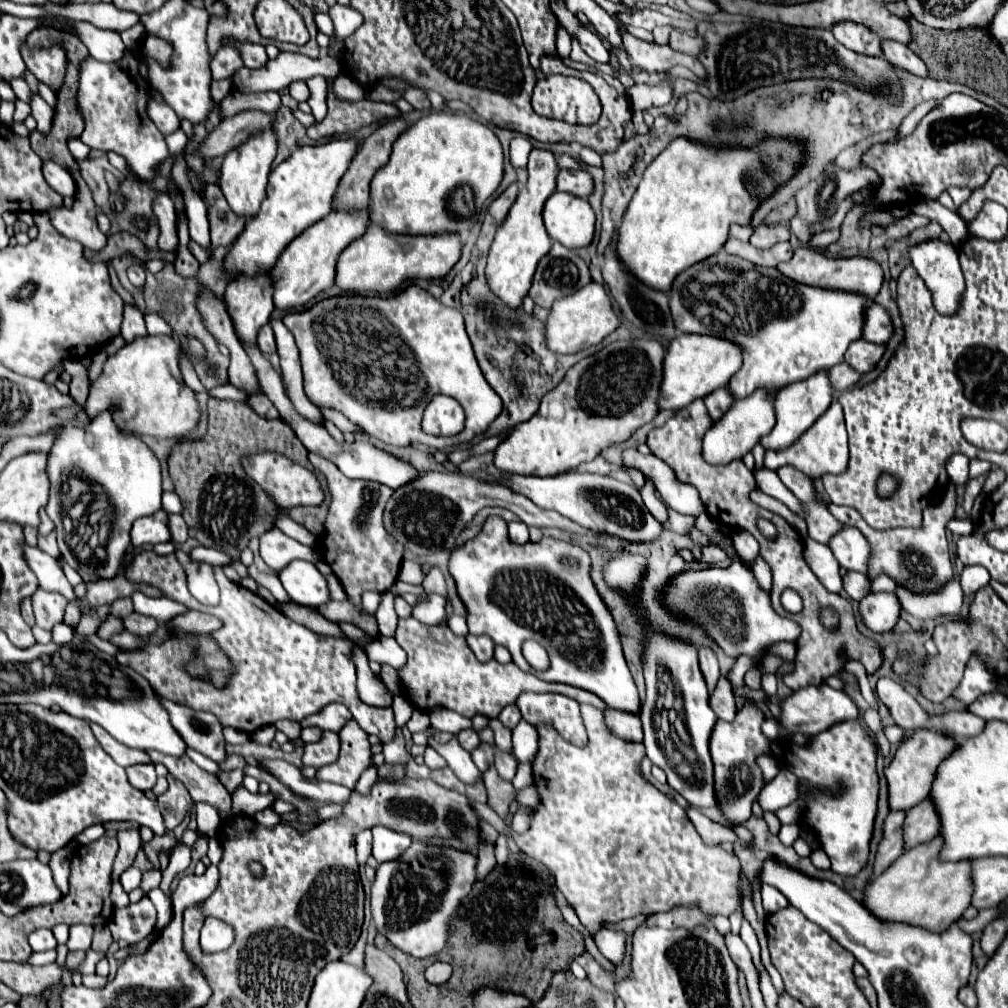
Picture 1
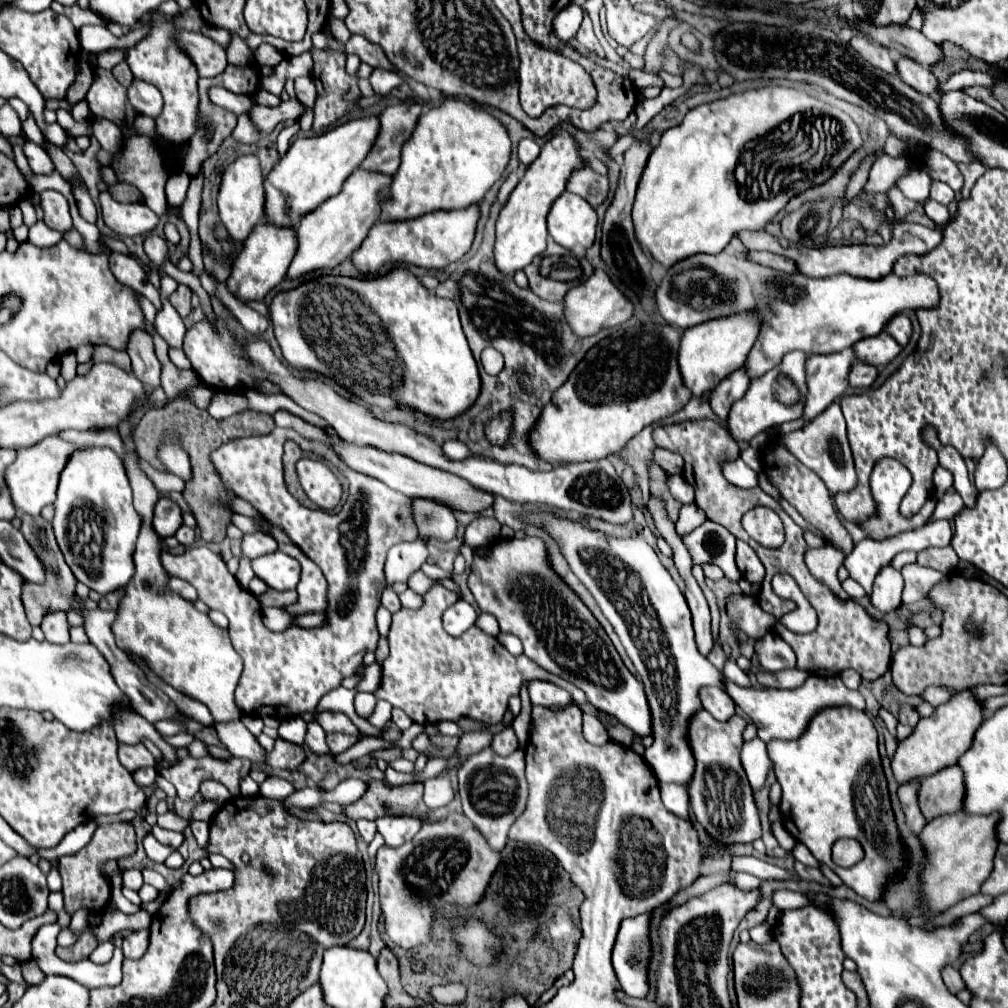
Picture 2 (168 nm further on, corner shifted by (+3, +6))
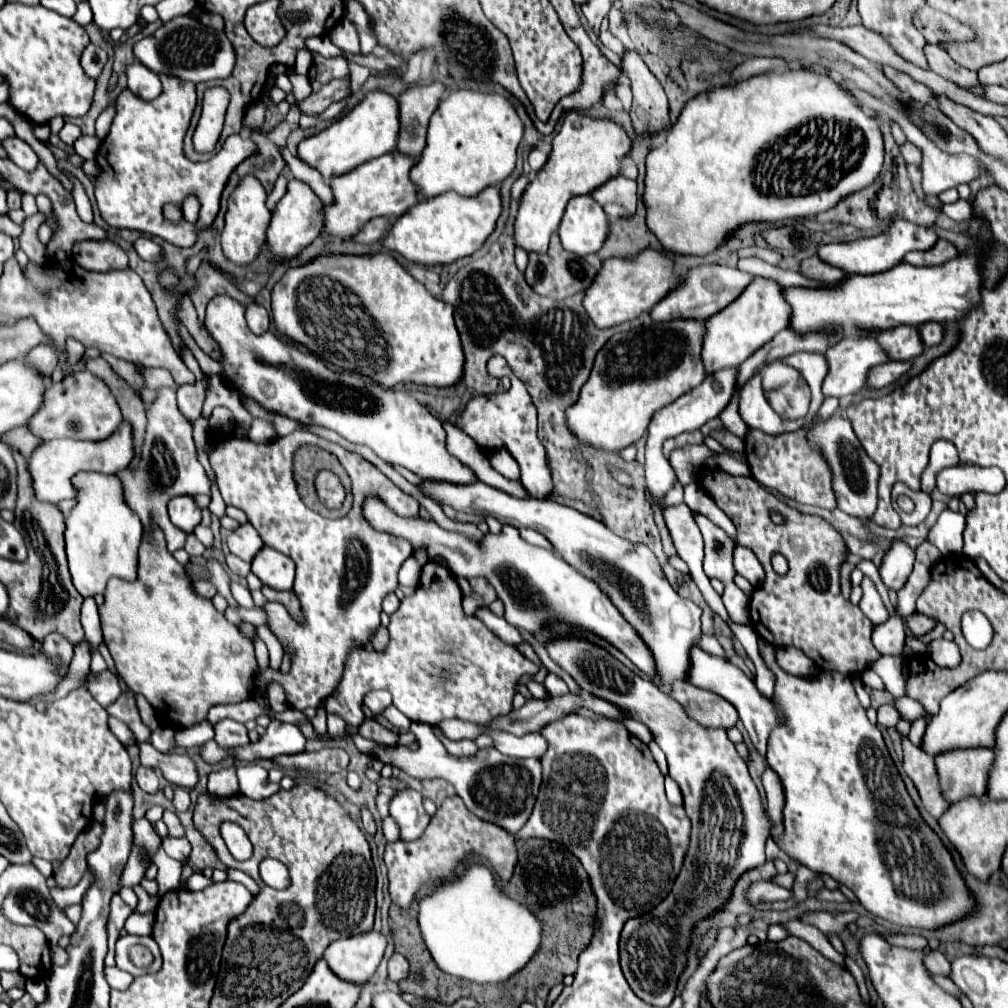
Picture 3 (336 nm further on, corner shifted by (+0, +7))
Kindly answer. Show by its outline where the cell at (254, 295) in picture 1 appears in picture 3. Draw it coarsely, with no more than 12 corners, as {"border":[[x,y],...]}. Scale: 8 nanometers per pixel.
{"border":[[292,179],[276,203],[266,243],[290,261],[322,231],[324,203]]}

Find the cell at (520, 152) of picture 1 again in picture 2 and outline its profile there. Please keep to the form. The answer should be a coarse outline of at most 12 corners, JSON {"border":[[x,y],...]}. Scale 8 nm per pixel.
{"border":[[533,140],[519,142],[519,160],[529,166],[541,148]]}

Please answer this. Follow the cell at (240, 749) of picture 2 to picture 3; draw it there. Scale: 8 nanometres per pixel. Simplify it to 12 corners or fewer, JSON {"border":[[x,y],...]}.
{"border":[[232,719],[218,721],[214,741],[220,747],[246,747],[246,727]]}

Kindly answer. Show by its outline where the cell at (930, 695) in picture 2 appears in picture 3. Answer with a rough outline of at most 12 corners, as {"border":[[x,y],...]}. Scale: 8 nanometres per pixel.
{"border":[[900,697],[894,701],[902,719],[914,721],[928,717],[922,703]]}

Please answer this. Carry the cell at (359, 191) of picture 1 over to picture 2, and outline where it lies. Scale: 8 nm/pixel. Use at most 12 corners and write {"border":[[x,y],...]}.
{"border":[[399,102],[379,116],[381,132],[361,168],[393,176],[423,104]]}

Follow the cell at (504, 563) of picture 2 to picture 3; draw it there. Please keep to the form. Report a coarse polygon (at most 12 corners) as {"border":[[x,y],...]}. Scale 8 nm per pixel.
{"border":[[584,637],[548,641],[666,753],[692,821],[682,873],[626,921],[632,991],[670,1005],[692,927],[766,861],[780,813],[710,729]]}

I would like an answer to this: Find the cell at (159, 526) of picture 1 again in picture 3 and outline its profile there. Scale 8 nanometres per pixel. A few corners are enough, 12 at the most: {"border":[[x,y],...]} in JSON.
{"border":[[190,495],[168,503],[170,521],[186,531],[200,523],[200,509]]}

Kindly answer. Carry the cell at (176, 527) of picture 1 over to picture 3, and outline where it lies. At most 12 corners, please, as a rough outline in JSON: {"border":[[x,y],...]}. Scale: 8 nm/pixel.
{"border":[[194,533],[186,537],[188,555],[202,555],[204,545]]}

